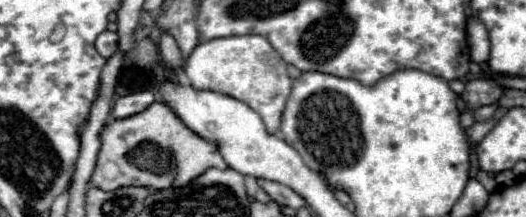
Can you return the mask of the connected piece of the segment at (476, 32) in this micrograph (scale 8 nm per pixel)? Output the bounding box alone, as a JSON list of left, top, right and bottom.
[468,17,490,63]

